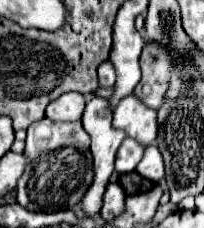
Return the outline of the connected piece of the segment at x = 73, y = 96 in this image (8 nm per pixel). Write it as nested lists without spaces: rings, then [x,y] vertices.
[[[68,92],[68,94],[56,98],[52,104],[48,104],[46,116],[54,122],[80,120],[82,112],[84,112],[84,104],[86,104],[86,96],[82,96],[80,92]]]

